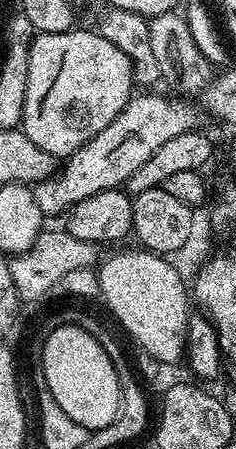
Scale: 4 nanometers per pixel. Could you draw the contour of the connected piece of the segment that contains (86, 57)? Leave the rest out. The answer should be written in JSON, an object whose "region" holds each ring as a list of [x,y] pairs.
{"region":[[[76,27],[67,33],[40,33],[29,51],[29,83],[25,91],[21,132],[50,157],[66,159],[117,119],[133,97],[131,89],[131,60],[99,32],[91,30],[90,33],[87,29]]]}

